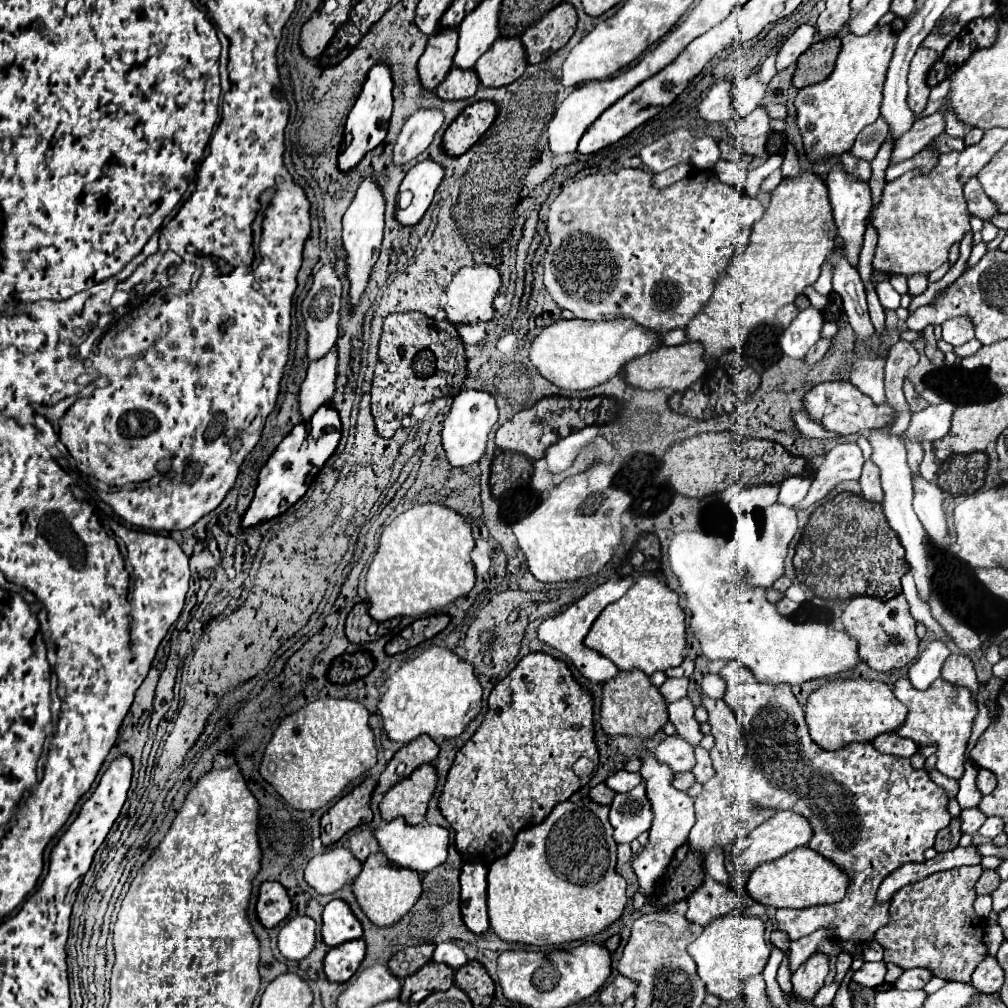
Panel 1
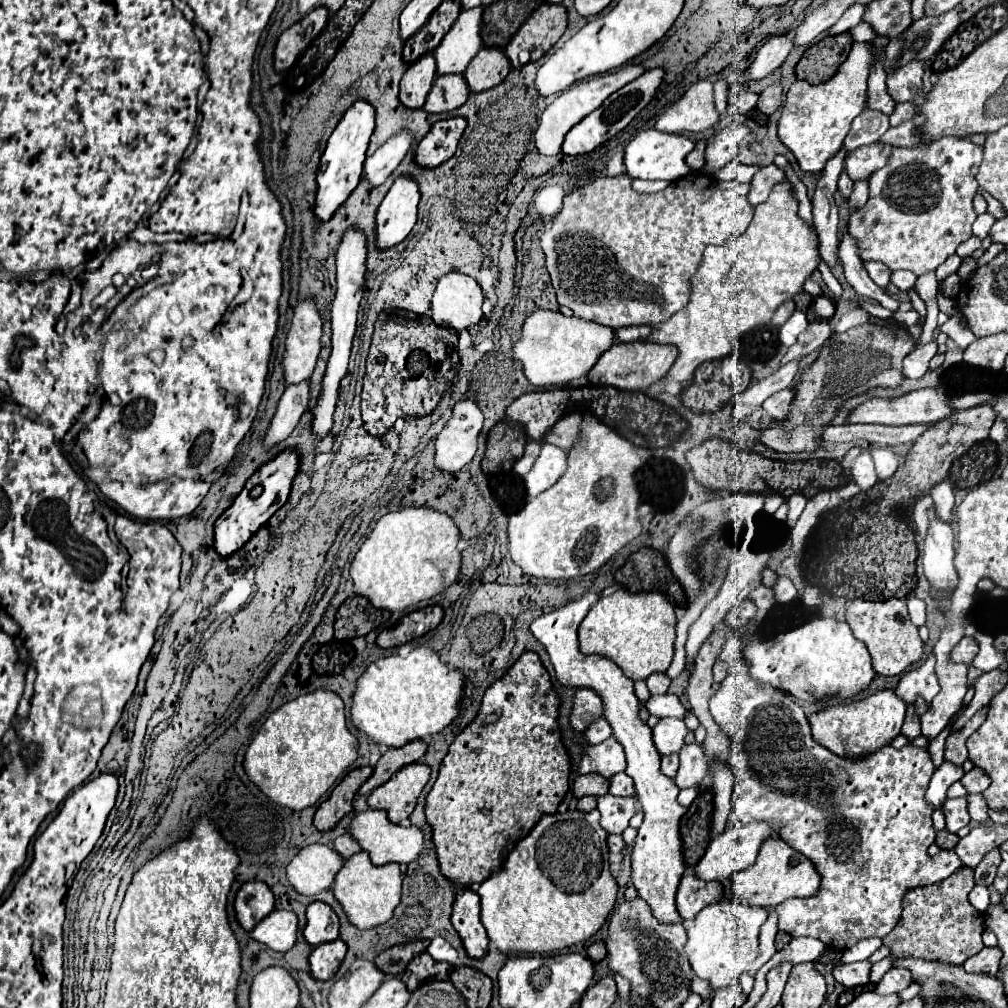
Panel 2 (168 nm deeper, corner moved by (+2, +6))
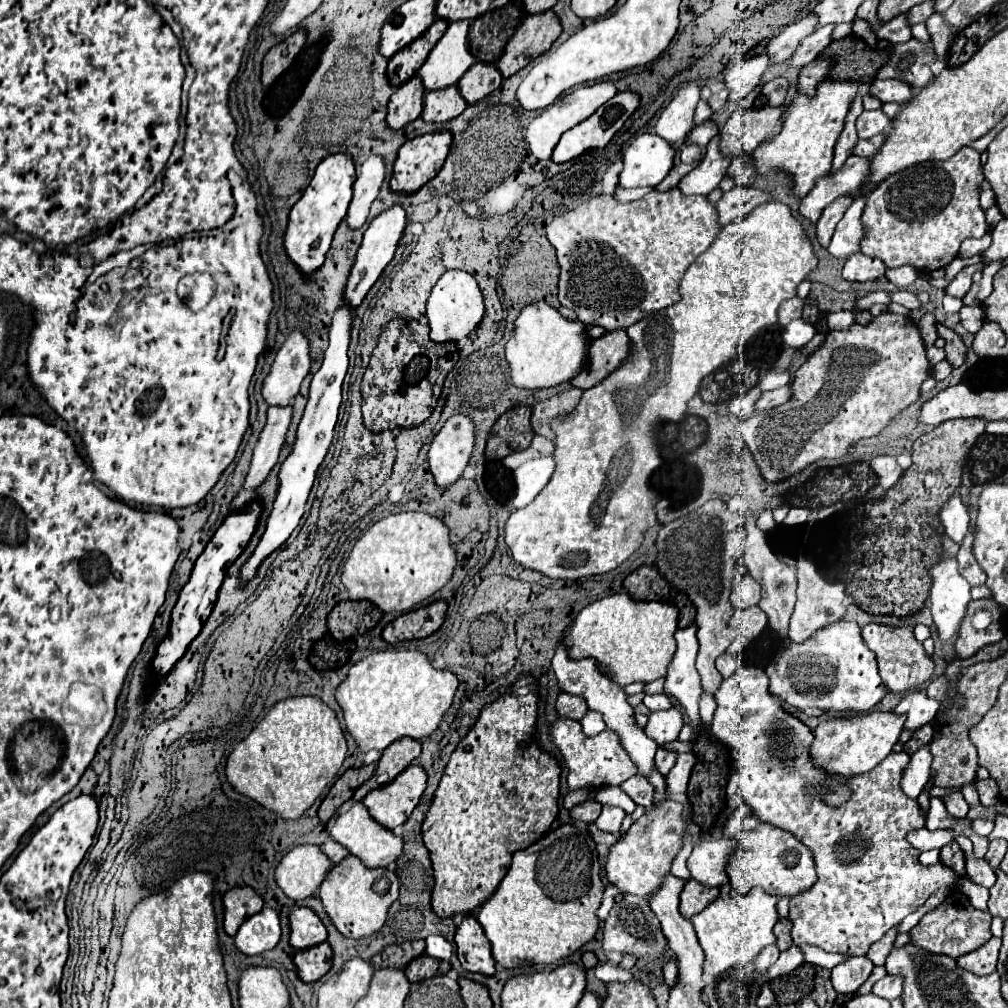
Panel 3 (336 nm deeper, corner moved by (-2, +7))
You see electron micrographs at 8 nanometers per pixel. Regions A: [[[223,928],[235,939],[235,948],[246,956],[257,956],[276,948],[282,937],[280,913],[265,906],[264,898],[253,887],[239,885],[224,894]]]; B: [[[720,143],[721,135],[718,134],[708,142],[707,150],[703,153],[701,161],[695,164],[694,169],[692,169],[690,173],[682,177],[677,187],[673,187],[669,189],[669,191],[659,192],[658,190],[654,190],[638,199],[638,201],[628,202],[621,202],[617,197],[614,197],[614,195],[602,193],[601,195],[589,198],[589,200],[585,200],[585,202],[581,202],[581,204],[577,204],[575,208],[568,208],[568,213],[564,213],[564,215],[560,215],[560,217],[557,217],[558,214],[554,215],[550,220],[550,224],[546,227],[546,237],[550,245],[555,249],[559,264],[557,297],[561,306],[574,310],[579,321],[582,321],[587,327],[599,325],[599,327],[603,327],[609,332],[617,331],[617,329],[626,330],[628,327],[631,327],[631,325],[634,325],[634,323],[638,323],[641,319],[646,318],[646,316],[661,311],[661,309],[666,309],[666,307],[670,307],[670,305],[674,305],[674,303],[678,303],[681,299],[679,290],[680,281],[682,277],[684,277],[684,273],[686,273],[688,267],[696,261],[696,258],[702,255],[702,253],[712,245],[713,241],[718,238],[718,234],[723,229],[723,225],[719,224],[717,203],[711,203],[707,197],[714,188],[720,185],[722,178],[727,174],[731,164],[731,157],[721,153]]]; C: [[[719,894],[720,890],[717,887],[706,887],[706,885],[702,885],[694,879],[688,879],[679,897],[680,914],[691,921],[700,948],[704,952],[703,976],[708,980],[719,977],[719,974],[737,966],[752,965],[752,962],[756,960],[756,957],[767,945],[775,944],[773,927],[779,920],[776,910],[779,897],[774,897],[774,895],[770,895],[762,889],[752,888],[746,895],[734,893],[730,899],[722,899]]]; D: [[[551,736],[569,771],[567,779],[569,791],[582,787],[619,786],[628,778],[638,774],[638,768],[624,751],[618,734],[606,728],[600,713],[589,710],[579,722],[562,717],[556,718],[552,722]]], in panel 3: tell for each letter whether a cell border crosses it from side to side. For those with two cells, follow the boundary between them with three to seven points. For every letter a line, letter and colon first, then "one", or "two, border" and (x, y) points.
A: two, border (264, 905), (238, 927), (234, 937)
B: two, border (677, 187), (684, 195), (706, 196)
C: two, border (719, 896), (704, 907), (689, 919)
D: two, border (579, 721), (582, 730), (588, 736), (598, 734), (605, 726)

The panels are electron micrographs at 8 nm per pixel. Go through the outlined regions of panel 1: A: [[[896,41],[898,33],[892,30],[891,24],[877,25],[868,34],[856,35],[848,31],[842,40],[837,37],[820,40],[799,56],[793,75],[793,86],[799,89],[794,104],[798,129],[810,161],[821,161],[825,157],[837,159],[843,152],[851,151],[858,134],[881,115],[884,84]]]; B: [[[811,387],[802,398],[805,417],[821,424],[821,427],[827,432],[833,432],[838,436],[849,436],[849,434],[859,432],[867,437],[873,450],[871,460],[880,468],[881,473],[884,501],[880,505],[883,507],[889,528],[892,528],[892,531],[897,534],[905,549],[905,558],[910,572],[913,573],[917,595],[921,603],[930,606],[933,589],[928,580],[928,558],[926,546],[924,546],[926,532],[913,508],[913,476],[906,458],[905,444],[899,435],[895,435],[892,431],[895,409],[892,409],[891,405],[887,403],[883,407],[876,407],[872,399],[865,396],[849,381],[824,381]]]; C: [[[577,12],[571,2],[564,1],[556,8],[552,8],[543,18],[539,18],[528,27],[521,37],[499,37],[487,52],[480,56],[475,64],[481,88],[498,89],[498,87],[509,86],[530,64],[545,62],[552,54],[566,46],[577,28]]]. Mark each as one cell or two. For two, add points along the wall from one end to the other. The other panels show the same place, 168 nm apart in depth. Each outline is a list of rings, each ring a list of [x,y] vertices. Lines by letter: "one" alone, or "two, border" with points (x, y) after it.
A: two, border (841, 40), (840, 49), (832, 71), (822, 81), (805, 85), (799, 89)
B: two, border (892, 423), (889, 422), (883, 426), (868, 429), (864, 433)
C: two, border (520, 38), (525, 48), (528, 65)

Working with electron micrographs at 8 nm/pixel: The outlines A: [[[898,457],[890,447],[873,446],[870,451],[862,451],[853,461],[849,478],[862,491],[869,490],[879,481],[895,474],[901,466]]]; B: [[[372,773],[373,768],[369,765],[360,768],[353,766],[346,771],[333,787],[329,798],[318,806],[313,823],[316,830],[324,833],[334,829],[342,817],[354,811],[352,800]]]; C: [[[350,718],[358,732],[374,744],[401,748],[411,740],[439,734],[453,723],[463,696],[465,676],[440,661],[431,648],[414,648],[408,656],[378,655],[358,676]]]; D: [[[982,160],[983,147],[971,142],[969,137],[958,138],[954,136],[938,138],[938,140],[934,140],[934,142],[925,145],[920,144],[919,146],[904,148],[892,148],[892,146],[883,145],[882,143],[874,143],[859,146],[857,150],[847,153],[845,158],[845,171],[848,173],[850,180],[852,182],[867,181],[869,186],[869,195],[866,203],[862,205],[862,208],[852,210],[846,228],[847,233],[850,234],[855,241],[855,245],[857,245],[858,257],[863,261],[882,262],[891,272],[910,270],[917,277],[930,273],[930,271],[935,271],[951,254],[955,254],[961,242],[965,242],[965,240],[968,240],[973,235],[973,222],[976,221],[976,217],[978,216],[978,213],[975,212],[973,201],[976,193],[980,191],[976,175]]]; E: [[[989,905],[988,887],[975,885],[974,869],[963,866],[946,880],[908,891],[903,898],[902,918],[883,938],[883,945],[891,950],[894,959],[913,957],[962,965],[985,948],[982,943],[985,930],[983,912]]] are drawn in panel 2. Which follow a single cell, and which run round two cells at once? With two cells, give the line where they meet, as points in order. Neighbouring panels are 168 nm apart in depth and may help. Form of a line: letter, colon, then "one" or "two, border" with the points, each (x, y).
A: two, border (869, 451), (874, 466), (879, 480)
B: one
C: one
D: two, border (895, 148), (888, 160), (876, 169), (868, 177), (868, 180)
E: two, border (975, 885), (967, 894), (967, 899), (982, 912)

